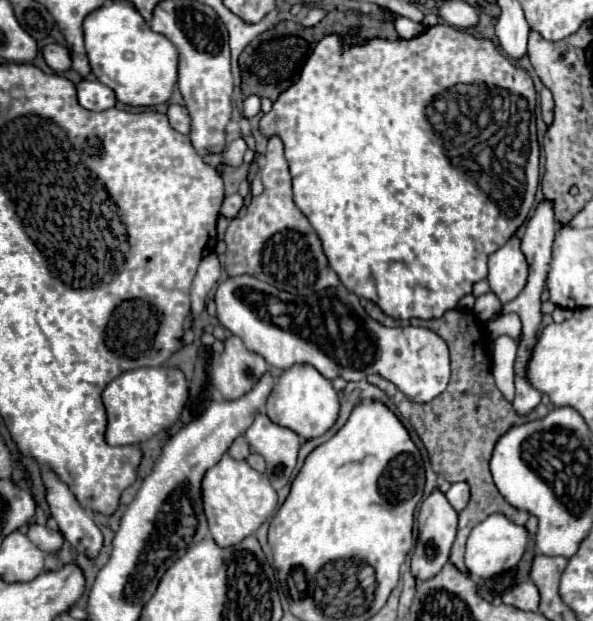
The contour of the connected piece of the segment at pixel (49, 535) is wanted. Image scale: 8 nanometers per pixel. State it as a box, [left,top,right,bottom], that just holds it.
[27,523,63,553]

